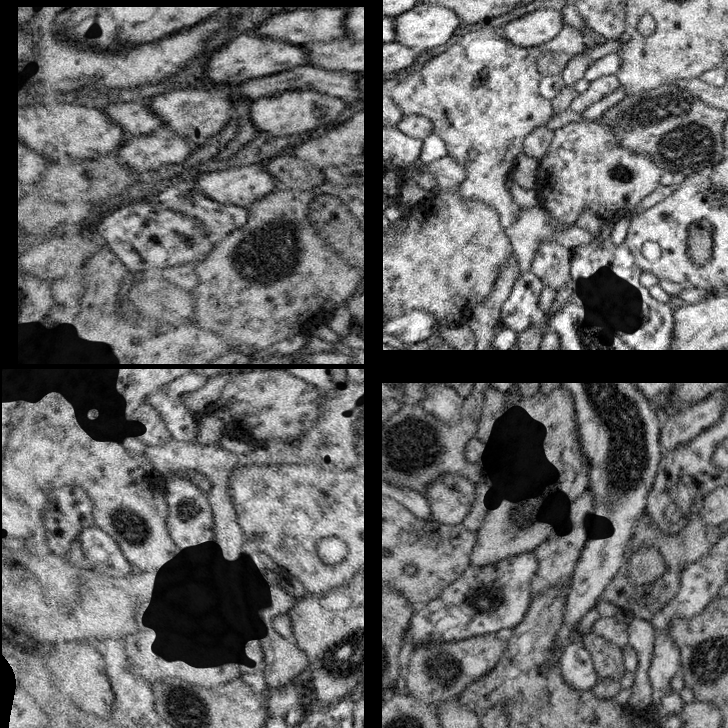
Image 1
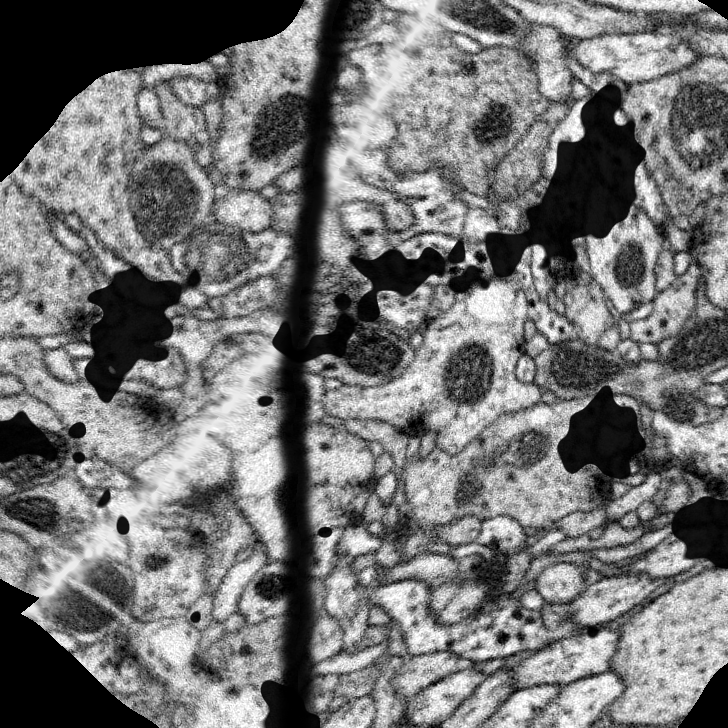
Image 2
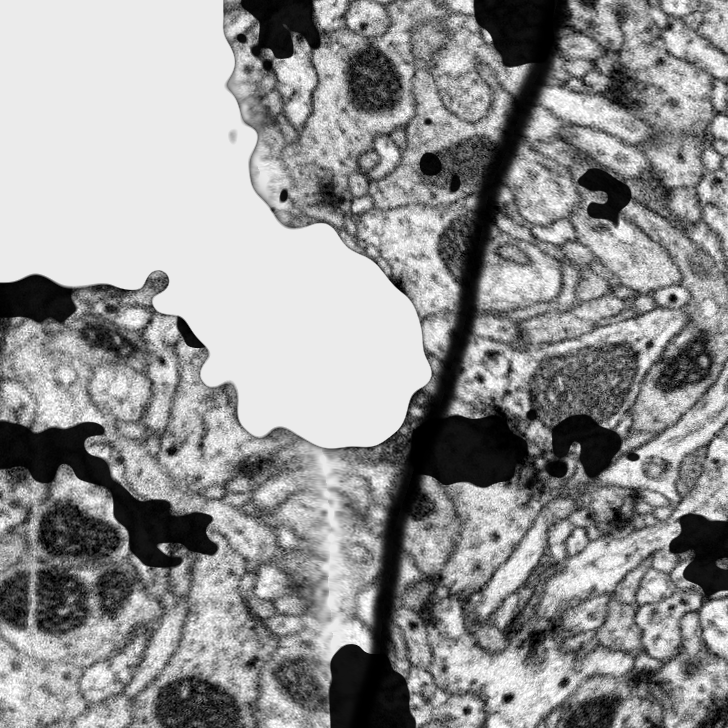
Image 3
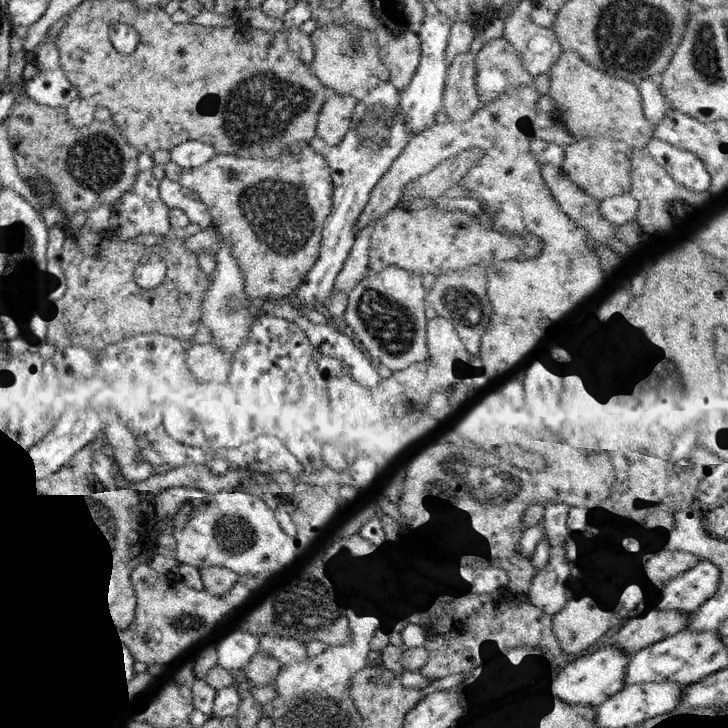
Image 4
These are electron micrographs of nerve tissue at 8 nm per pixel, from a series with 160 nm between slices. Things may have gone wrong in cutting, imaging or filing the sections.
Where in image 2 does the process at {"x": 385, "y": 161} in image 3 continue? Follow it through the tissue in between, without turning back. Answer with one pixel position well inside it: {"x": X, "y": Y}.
{"x": 501, "y": 533}

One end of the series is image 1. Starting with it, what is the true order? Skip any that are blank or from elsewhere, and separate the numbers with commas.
1, 4, 2, 3

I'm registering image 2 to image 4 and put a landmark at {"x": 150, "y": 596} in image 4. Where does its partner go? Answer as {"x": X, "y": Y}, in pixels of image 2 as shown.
{"x": 724, "y": 225}

